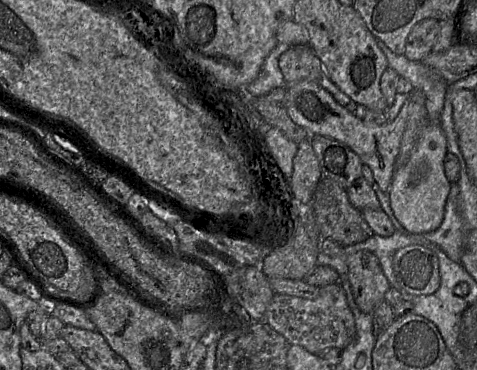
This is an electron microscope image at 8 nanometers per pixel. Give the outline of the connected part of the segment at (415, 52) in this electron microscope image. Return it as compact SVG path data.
M435 18L417 22L407 37L404 56L410 61L420 62L432 52L439 31L440 23Z

